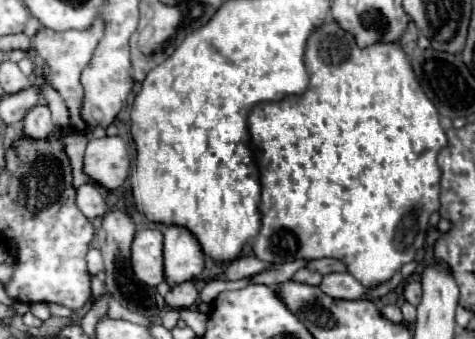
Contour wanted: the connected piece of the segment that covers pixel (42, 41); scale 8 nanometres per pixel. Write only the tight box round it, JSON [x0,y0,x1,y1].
[33,19,103,131]

